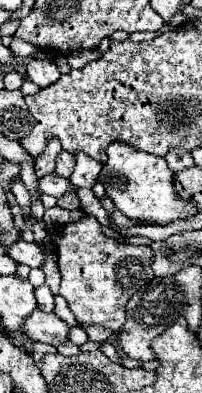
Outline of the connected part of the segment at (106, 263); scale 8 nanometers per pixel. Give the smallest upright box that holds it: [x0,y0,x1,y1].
[56,215,154,331]

